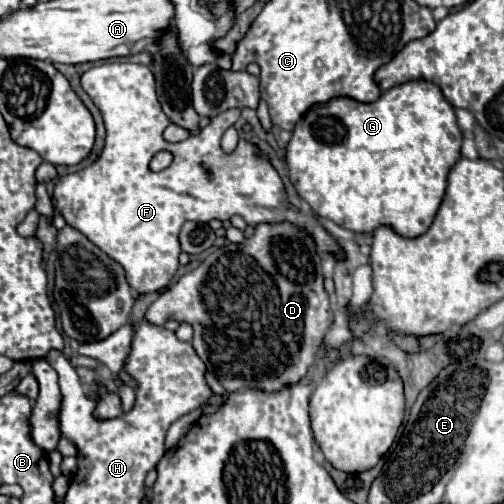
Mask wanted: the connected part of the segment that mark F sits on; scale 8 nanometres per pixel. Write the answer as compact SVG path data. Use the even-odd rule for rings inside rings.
M105 62L89 68L81 76L81 86L105 120L105 148L91 166L57 180L53 192L55 208L69 226L81 230L125 268L127 282L133 290L159 292L169 286L179 268L179 230L185 220L229 220L237 214L251 226L289 222L313 236L315 252L321 260L327 254L347 260L345 248L325 230L319 216L309 218L285 202L281 176L253 142L241 138L231 154L221 150L221 136L237 122L239 108L229 108L213 116L199 136L183 142L167 142L163 130L169 126L169 118L157 100L149 66ZM157 150L171 150L175 160L169 168L151 172L149 158Z

